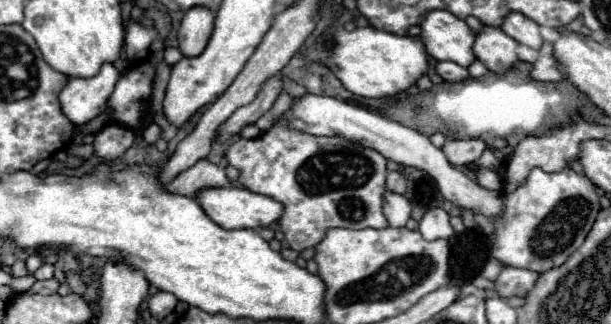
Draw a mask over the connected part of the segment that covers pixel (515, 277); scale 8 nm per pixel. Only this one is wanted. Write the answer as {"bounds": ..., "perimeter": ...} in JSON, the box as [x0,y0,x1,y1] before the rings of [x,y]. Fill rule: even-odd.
{"bounds":[494,268,538,298],"perimeter":[[[502,268],[498,278],[494,280],[494,290],[498,296],[508,298],[508,296],[526,296],[526,292],[536,284],[538,274],[524,270],[524,268]]]}

